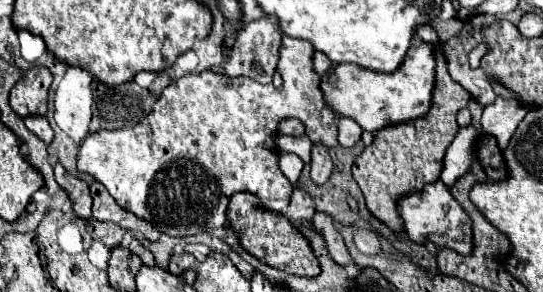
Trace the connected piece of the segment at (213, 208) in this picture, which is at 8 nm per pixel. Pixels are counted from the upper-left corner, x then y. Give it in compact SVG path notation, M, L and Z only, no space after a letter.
M285 36L283 38L283 44L281 44L281 60L279 60L279 72L283 76L283 88L277 90L272 84L262 85L255 80L249 80L249 78L231 78L227 74L217 74L217 72L211 72L211 70L205 70L201 74L187 74L187 76L181 76L179 80L171 82L163 94L159 96L159 100L155 102L153 106L153 112L143 120L139 122L137 126L133 128L121 128L121 130L101 130L101 132L93 132L93 134L87 134L87 138L81 142L81 148L79 148L79 156L77 156L77 170L81 172L87 172L91 174L97 182L101 182L109 194L117 200L117 204L133 214L137 214L139 218L145 218L147 222L151 222L159 232L165 232L169 236L179 236L179 238L185 238L185 236L193 236L193 234L199 234L199 232L207 232L207 230L213 230L213 228L219 228L219 226L225 226L227 224L227 206L229 206L229 198L235 194L235 192L251 192L255 194L269 210L277 212L277 214L283 214L287 204L289 204L289 198L291 198L291 182L285 178L285 174L281 172L279 168L279 150L275 146L275 136L277 136L277 124L283 120L283 118L298 118L305 125L305 132L310 140L315 144L323 144L327 148L337 146L337 114L333 108L329 108L329 104L325 102L323 98L323 92L321 92L321 76L315 72L313 68L313 52L315 48L305 42L305 40L297 40L297 38L289 38Z

